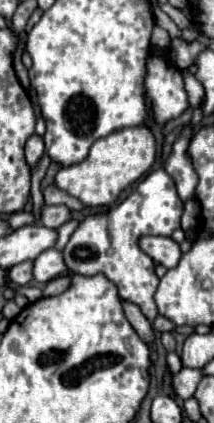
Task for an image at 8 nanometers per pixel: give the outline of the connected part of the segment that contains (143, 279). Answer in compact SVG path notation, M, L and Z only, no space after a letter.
M161 168L149 172L121 204L91 214L79 222L77 230L71 234L71 240L63 250L69 272L105 274L119 288L119 296L135 302L153 322L157 316L153 296L159 278L155 276L153 260L141 250L139 240L141 236L171 236L173 230L179 228L181 212L183 202L177 196L171 176Z

